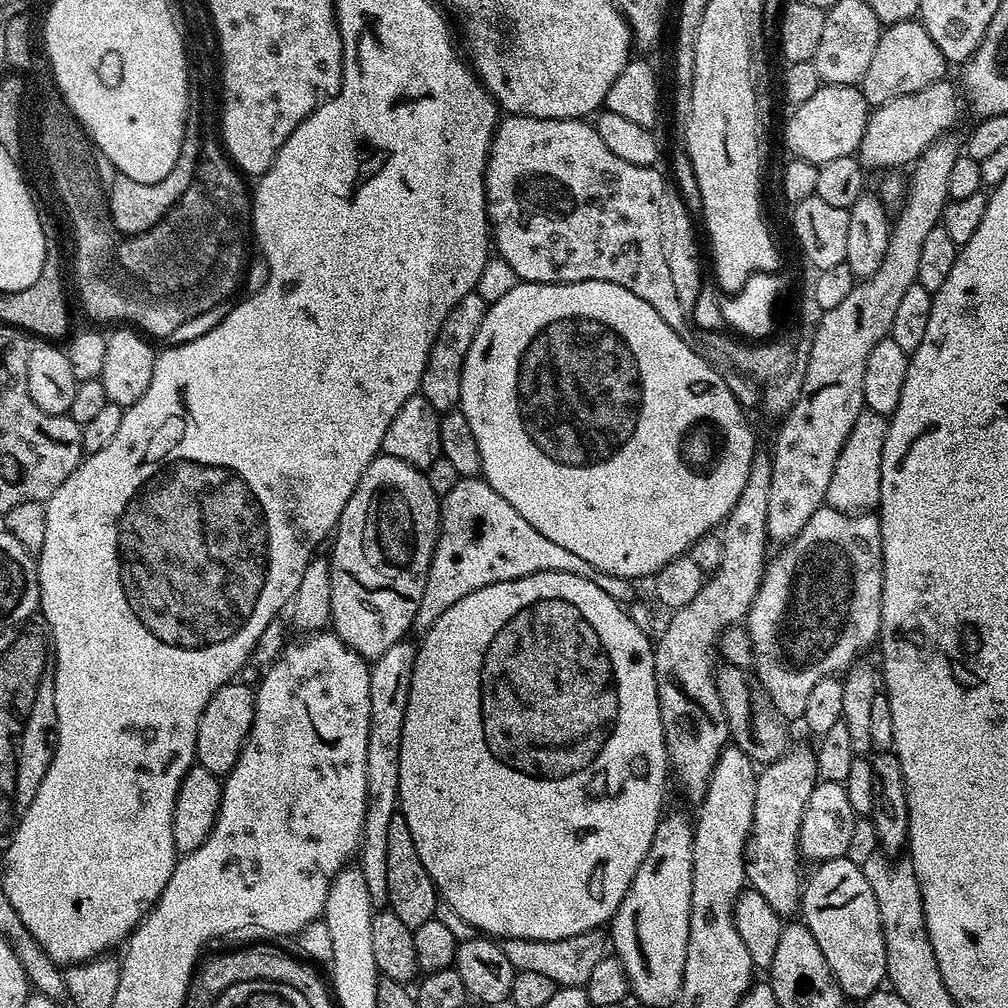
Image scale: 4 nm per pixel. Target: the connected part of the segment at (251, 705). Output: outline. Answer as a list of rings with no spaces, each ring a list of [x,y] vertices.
[[[229,682],[223,684],[206,702],[202,718],[198,722],[196,735],[195,763],[201,768],[210,770],[218,777],[225,777],[228,771],[238,762],[245,738],[250,734],[256,709],[256,693],[244,684]]]

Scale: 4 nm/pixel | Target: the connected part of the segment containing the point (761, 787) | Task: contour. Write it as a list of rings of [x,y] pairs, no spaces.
[[[793,747],[780,760],[763,765],[756,778],[752,835],[744,848],[744,879],[770,902],[770,906],[774,906],[781,918],[795,917],[800,906],[802,857],[798,834],[806,802],[810,802],[816,783],[816,753],[811,747]]]

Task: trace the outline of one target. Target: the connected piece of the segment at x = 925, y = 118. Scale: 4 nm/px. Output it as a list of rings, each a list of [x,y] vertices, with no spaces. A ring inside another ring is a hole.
[[[935,80],[930,86],[922,86],[922,90],[914,90],[914,94],[890,98],[890,102],[877,104],[869,111],[858,149],[858,159],[865,169],[898,170],[902,164],[911,165],[935,140],[947,133],[944,131],[966,112],[965,97],[950,80]]]

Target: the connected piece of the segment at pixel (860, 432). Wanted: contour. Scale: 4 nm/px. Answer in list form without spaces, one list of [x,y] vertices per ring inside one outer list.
[[[867,410],[861,412],[847,436],[846,446],[835,462],[833,477],[827,486],[827,507],[858,514],[875,509],[881,494],[882,447],[885,445],[887,419]]]

